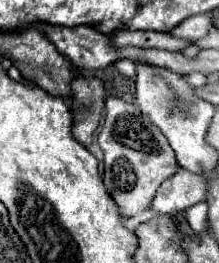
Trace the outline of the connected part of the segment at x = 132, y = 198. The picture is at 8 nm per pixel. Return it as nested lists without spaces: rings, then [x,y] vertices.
[[[118,96],[106,100],[106,118],[98,134],[98,144],[104,152],[104,186],[124,218],[148,210],[158,186],[172,176],[178,166],[162,132],[138,110],[136,104],[128,104]]]

